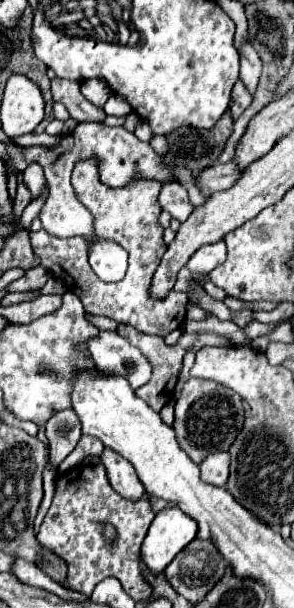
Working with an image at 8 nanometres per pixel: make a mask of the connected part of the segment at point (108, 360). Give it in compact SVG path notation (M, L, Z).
M99 331L97 337L89 339L87 347L101 373L121 373L133 389L139 389L149 381L149 361L137 347L129 345L129 341L119 337L115 331Z

